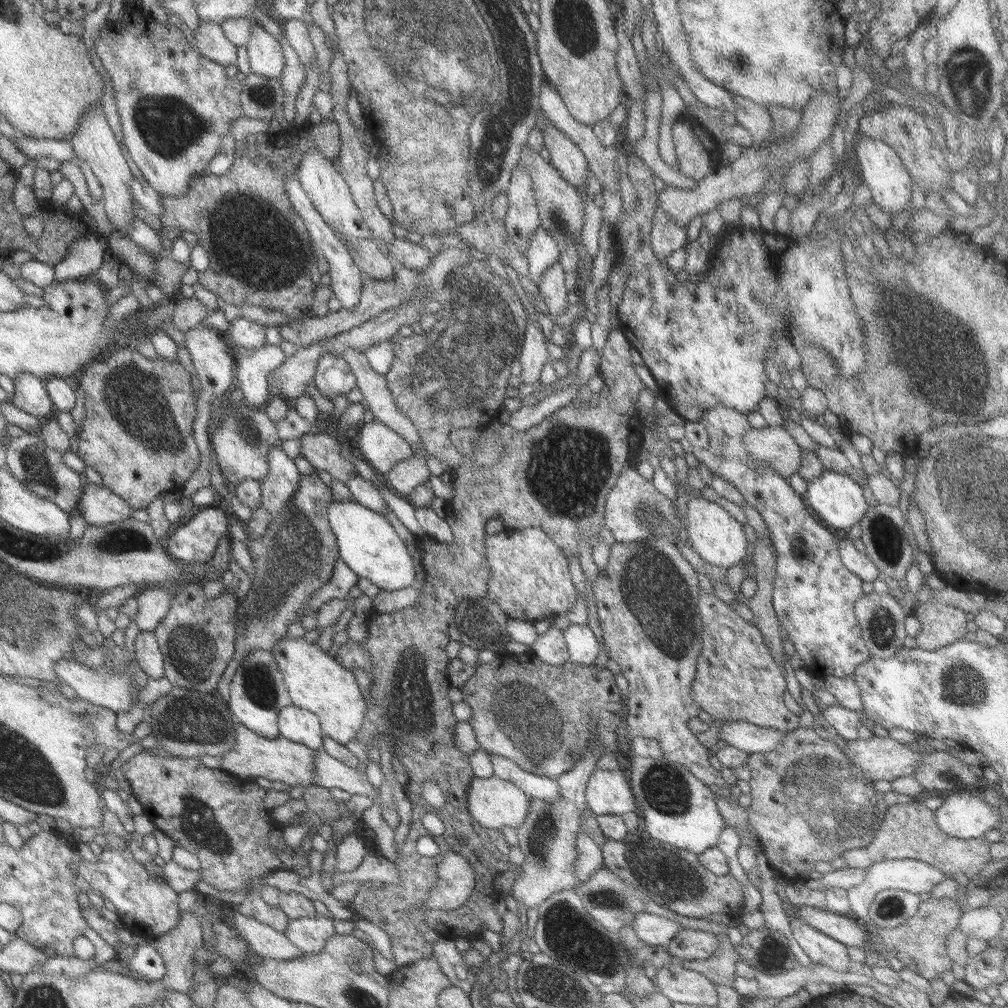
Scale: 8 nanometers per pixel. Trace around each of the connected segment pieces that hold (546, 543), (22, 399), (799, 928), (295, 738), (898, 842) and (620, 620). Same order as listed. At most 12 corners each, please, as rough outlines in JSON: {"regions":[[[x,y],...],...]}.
{"regions":[[[539,528],[483,535],[486,598],[533,623],[575,602]],[[19,373],[9,401],[42,419],[54,413],[44,380]],[[799,918],[789,930],[812,964],[855,973],[847,946]],[[291,704],[277,711],[279,737],[322,749],[319,720]],[[923,803],[891,804],[869,843],[835,862],[911,859],[945,879],[991,860],[983,837],[939,831]],[[663,535],[592,583],[629,736],[725,785],[687,722],[697,573]]]}

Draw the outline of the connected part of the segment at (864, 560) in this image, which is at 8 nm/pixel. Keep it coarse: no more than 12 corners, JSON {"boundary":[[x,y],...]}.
{"boundary":[[835,539],[841,565],[862,582],[878,569],[851,539]]}

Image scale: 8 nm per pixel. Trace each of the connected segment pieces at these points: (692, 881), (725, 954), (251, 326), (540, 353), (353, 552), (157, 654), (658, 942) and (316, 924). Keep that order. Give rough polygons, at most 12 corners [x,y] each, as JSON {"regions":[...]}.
{"regions":[[[606,839],[602,866],[687,918],[740,923],[743,894],[694,854]],[[715,936],[719,945],[705,960],[679,962],[713,984],[731,987],[739,960],[729,939]],[[243,317],[227,320],[223,338],[234,348],[267,346],[264,328]],[[526,318],[518,361],[521,385],[549,362],[543,334]],[[327,505],[338,560],[391,592],[415,580],[391,519]],[[152,632],[133,640],[134,661],[149,677],[163,676],[163,655]],[[643,911],[630,926],[636,939],[665,946],[681,929],[677,922]],[[323,916],[287,919],[285,938],[305,954],[335,934]]]}

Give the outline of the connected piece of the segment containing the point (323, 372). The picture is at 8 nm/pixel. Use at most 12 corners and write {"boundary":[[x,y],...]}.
{"boundary":[[340,356],[317,361],[313,384],[331,400],[357,388]]}

